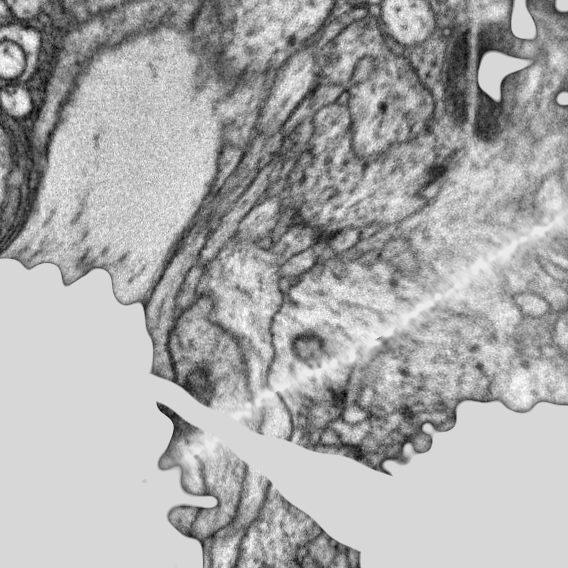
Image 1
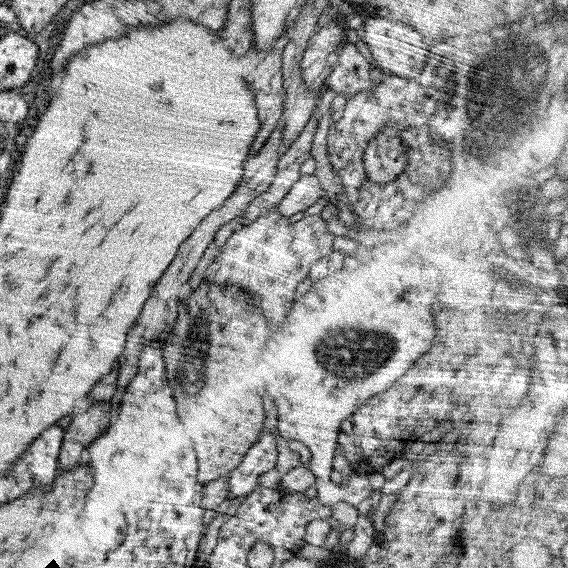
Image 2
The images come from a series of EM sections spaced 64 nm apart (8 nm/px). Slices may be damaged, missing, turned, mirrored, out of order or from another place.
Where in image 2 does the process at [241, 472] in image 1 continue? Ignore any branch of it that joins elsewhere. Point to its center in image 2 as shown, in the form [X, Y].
[207, 362]

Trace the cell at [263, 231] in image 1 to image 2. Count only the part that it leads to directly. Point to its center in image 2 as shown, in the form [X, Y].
[308, 191]

